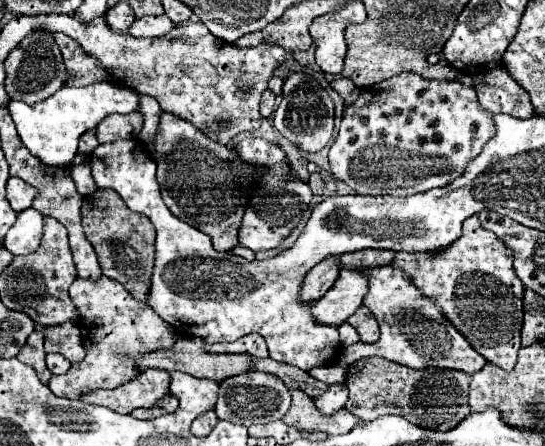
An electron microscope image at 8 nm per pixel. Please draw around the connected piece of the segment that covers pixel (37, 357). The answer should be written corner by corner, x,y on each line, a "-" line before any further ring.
33,332
33,334
29,336
27,344
25,344
25,346
21,348
21,352
17,354
17,358
19,358
23,364
31,366
31,368
37,372
37,376
39,376
39,380
41,380
43,384
49,382
51,372
49,372
47,366
45,366
45,352
43,352
43,336
41,336
41,334

